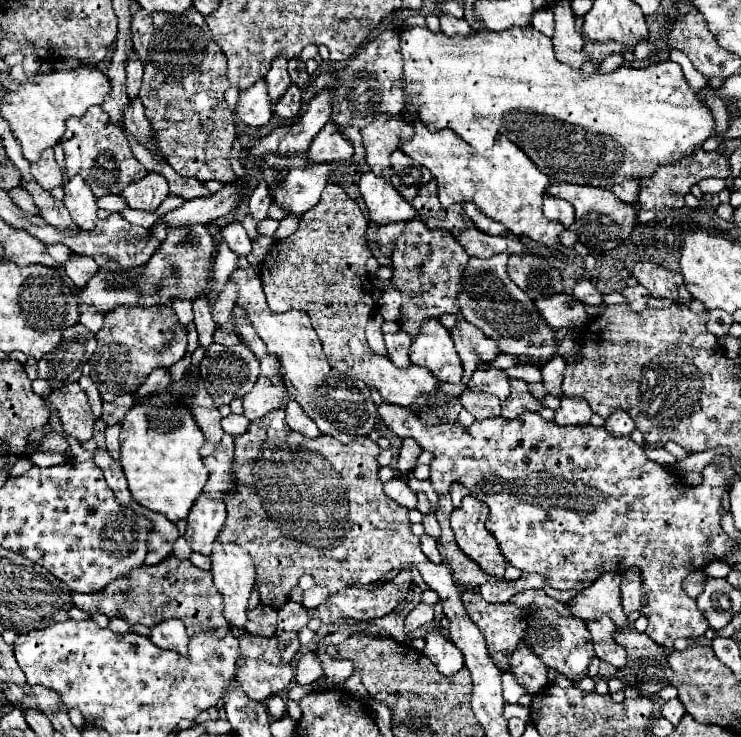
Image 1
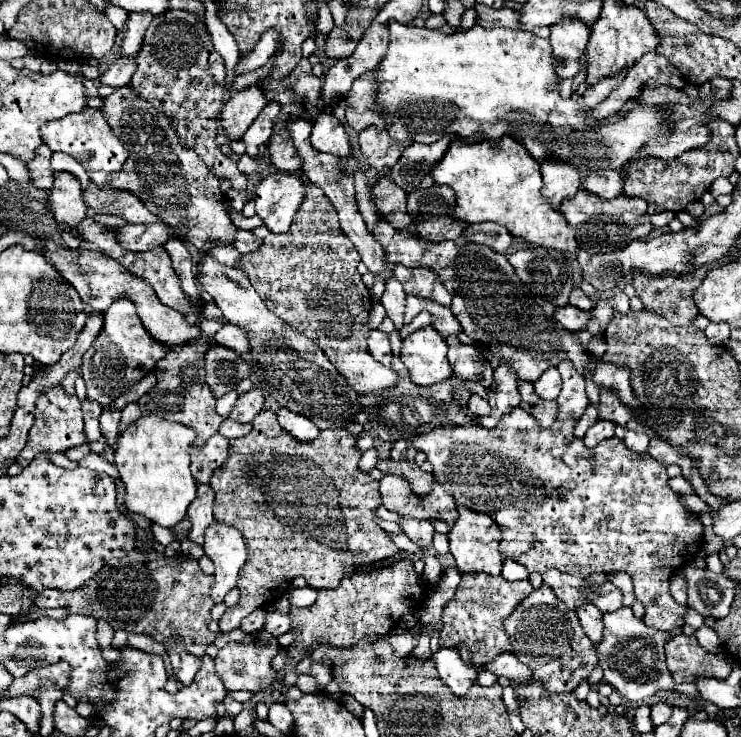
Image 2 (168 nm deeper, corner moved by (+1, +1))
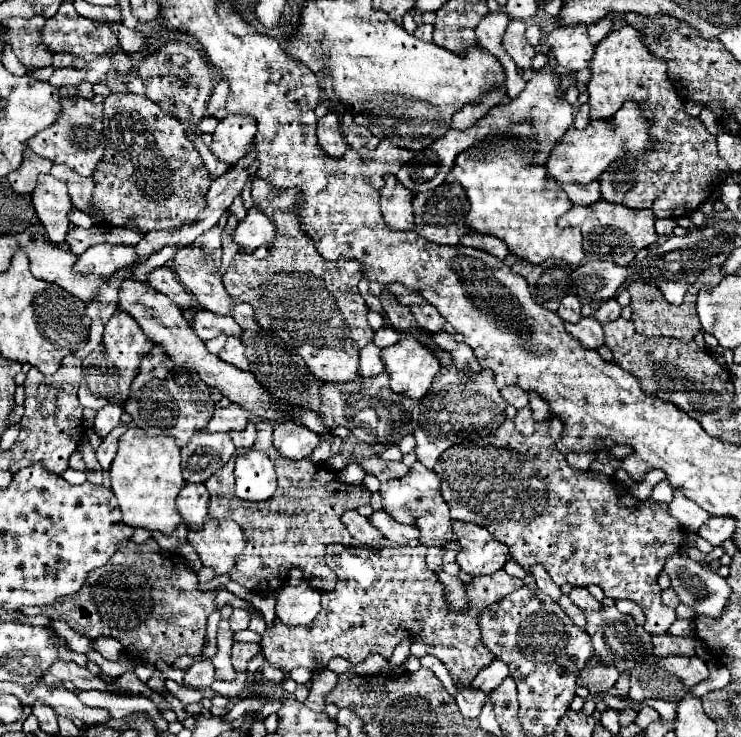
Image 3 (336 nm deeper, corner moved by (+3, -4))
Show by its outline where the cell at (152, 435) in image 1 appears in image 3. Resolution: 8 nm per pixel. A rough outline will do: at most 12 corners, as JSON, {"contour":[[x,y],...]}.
{"contour":[[131,427],[111,465],[123,523],[173,533],[185,481],[171,437]]}

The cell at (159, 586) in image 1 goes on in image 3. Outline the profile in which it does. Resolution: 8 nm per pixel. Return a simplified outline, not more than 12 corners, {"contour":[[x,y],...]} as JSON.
{"contour":[[123,541],[75,595],[27,607],[149,665],[201,655],[215,593]]}

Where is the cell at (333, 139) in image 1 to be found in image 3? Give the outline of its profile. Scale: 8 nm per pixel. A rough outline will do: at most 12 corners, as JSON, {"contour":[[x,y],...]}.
{"contour":[[329,111],[317,121],[317,143],[333,159],[347,143],[339,117]]}

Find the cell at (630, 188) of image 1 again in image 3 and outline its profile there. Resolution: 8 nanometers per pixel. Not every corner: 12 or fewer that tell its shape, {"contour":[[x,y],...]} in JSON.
{"contour":[[599,183],[561,185],[573,205],[599,201]]}

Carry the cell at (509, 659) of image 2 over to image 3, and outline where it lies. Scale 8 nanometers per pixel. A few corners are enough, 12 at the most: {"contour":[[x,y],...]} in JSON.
{"contour":[[491,661],[471,689],[491,693],[509,675],[507,665]]}

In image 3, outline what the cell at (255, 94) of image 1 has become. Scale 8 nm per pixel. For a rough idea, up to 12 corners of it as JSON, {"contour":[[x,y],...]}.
{"contour":[[229,113],[209,149],[235,165],[251,151],[255,119]]}

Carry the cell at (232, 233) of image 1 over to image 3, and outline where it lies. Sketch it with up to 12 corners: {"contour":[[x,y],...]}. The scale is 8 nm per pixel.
{"contour":[[151,99],[103,105],[91,217],[137,233],[193,223],[211,179]]}

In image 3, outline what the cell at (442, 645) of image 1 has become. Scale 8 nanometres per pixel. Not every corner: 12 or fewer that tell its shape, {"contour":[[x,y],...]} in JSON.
{"contour":[[467,687],[457,693],[463,717],[479,717],[487,695]]}

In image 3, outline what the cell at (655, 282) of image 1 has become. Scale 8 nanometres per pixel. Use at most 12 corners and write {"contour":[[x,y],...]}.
{"contour":[[721,267],[705,269],[679,307],[655,285],[629,283],[637,333],[691,341],[701,331],[697,293]]}

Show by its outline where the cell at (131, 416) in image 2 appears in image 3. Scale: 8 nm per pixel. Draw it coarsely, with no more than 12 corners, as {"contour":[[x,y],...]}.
{"contour":[[127,425],[115,427],[95,449],[103,471],[109,471],[117,453],[117,441]]}

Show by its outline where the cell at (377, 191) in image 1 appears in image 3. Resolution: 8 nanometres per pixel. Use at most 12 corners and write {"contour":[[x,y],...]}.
{"contour":[[385,175],[381,213],[393,231],[413,229],[413,193]]}

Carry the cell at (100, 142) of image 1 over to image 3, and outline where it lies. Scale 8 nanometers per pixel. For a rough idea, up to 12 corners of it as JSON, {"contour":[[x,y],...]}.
{"contour":[[63,97],[55,123],[27,141],[91,177],[103,157],[103,104]]}

